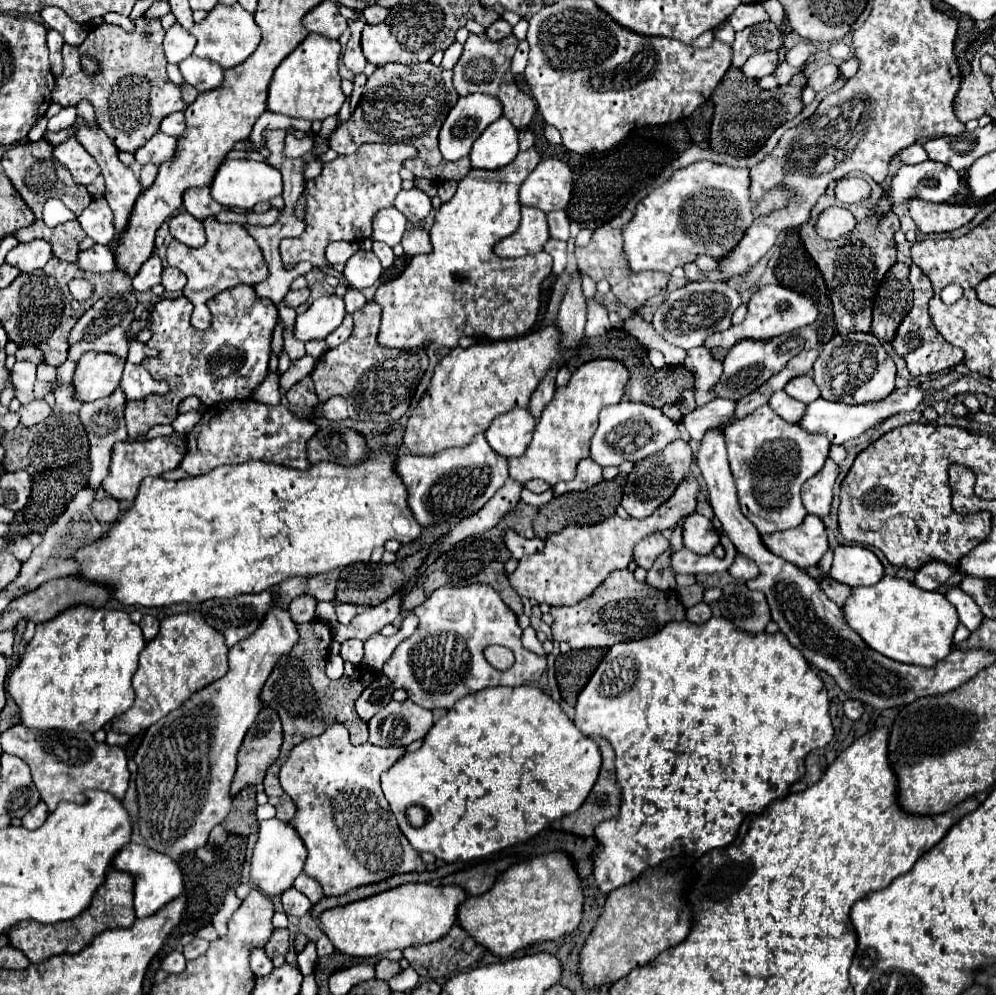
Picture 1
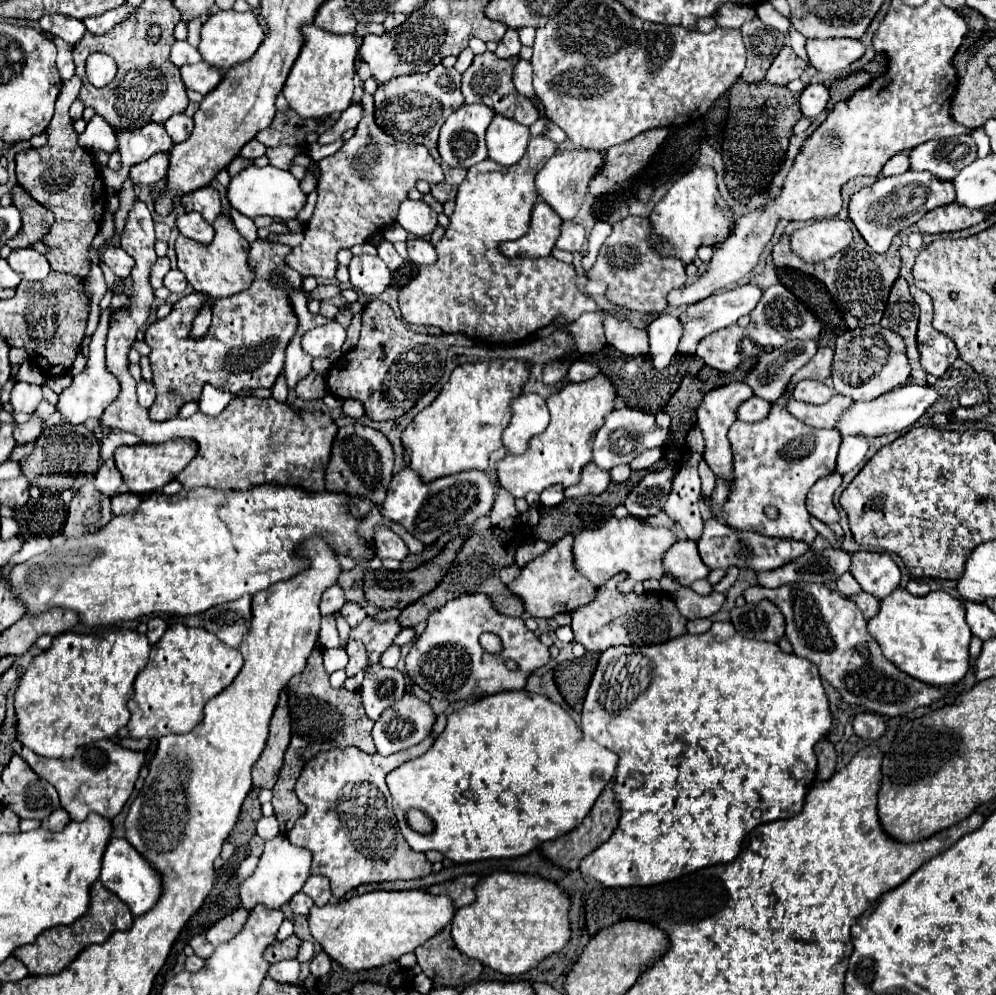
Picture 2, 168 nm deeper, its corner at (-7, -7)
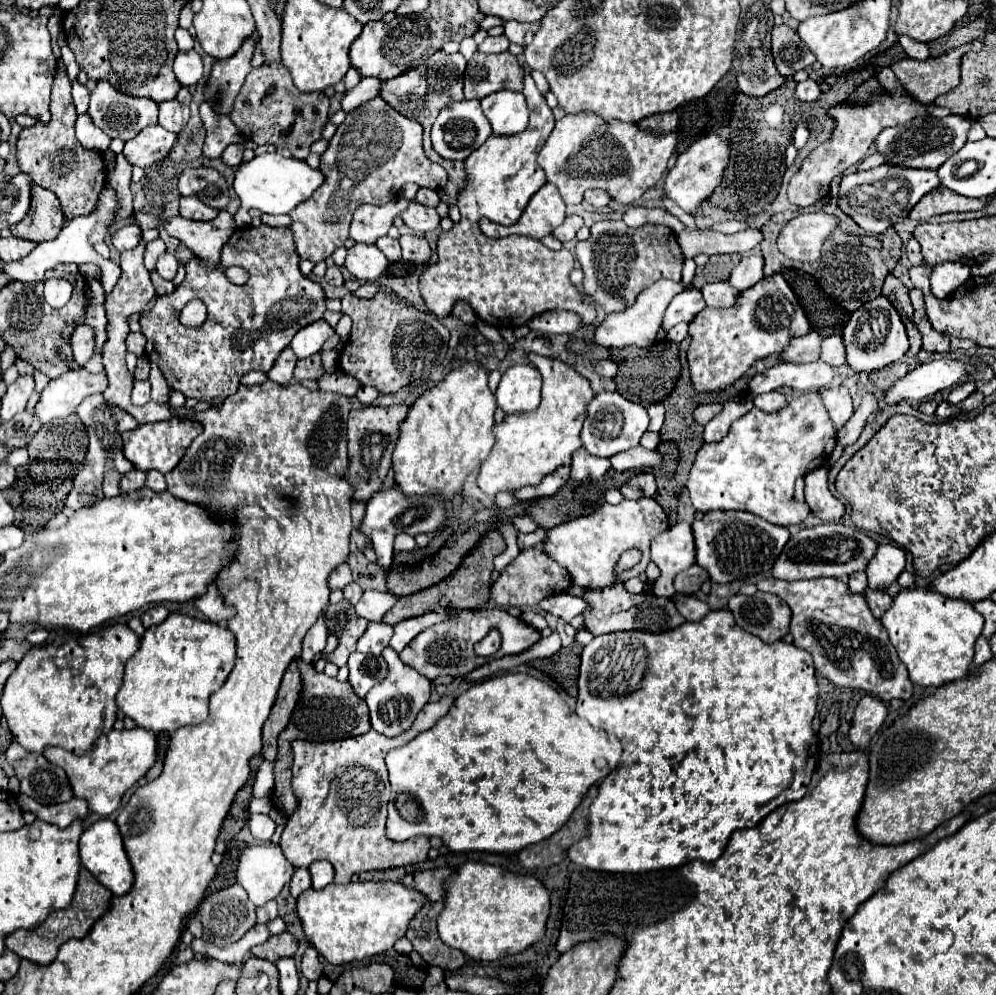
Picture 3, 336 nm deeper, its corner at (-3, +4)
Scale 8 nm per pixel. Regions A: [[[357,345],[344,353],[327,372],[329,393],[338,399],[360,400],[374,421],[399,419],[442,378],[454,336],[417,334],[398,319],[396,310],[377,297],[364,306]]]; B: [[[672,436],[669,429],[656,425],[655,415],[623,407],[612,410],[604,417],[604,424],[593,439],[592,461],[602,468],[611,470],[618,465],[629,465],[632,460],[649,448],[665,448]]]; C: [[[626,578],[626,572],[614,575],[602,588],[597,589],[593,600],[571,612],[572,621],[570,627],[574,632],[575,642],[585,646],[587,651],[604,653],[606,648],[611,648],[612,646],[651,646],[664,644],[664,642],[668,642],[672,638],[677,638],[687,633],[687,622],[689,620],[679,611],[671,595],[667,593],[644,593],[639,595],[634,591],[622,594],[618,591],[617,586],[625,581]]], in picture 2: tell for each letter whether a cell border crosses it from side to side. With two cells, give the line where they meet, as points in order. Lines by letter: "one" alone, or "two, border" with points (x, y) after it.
A: one
B: one
C: one

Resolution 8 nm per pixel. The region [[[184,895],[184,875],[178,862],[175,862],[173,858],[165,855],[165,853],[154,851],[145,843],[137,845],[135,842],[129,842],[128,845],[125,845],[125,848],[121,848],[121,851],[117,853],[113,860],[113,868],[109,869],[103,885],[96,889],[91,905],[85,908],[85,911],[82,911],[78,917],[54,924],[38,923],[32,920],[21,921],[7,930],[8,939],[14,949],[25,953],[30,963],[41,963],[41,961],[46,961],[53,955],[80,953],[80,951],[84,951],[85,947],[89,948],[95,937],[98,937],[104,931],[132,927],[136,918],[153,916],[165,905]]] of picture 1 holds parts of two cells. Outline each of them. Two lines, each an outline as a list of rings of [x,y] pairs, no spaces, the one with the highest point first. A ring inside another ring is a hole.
[[[129,842],[125,848],[121,848],[113,860],[113,868],[135,876],[134,908],[136,918],[153,916],[171,901],[176,901],[185,895],[184,875],[180,864],[169,855],[149,848],[145,843],[137,845],[135,842]]]
[[[109,869],[107,878],[96,889],[93,901],[78,917],[54,924],[25,920],[7,930],[10,945],[25,953],[30,963],[41,963],[53,955],[76,954],[89,948],[91,942],[104,931],[132,927],[136,920],[134,908],[135,876],[119,869]]]

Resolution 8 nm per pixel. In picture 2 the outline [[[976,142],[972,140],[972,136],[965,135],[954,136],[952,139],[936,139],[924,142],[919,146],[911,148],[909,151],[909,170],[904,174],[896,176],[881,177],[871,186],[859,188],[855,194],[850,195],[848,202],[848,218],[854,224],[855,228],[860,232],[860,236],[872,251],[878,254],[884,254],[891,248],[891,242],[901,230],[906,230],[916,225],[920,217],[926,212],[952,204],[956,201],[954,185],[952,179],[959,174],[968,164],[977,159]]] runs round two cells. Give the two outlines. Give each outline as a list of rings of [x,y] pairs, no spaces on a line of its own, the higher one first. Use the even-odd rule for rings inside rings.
[[[968,133],[954,136],[952,139],[936,139],[924,142],[909,151],[909,169],[931,172],[933,176],[940,178],[940,180],[952,181],[961,169],[977,159],[976,146],[976,142],[972,140],[972,136]]]
[[[907,170],[904,174],[881,177],[871,186],[859,188],[850,195],[848,218],[872,251],[884,254],[901,230],[916,225],[926,212],[956,201],[952,181],[940,180],[927,171]]]

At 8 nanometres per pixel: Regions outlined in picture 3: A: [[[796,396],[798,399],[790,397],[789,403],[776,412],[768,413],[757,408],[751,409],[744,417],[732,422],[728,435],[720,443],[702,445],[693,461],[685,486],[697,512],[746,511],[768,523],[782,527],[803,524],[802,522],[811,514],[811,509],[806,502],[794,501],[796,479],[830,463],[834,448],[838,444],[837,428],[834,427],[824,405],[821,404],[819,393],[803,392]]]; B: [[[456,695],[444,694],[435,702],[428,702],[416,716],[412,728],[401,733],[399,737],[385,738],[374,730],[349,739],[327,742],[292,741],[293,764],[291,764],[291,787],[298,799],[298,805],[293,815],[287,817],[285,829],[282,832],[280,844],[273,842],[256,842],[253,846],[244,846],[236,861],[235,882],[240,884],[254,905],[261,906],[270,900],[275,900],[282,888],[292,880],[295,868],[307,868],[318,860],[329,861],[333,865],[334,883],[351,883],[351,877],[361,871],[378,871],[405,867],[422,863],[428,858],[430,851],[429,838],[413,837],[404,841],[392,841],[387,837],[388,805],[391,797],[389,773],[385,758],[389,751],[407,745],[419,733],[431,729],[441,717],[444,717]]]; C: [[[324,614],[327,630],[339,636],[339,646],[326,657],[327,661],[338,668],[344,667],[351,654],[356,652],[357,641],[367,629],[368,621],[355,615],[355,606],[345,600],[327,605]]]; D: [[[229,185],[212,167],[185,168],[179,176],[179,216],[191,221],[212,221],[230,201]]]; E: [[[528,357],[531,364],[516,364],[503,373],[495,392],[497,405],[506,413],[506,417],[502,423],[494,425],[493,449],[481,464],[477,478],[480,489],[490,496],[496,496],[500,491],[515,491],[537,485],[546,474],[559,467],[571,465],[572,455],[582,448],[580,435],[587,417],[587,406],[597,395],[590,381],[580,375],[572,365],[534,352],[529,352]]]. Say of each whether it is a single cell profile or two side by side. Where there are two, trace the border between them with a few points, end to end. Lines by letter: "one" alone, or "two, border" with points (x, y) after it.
A: one
B: two, border (280, 844), (283, 855), (294, 868)
C: one
D: two, border (181, 197), (196, 196), (218, 212)
E: two, border (531, 364), (537, 369), (541, 377), (541, 400), (534, 411), (506, 416)

